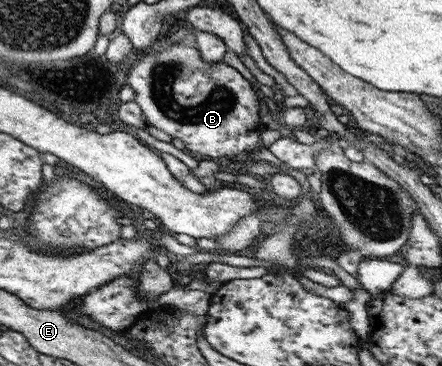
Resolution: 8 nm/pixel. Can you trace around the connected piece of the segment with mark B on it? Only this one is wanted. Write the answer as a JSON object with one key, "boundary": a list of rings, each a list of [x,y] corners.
{"boundary":[[[171,42],[161,50],[139,56],[128,71],[125,85],[133,89],[133,101],[139,105],[147,124],[166,132],[172,139],[181,140],[191,152],[216,160],[219,156],[232,158],[245,153],[251,156],[263,147],[260,133],[264,127],[259,121],[259,97],[236,69],[223,60],[215,64],[203,62],[197,48]]]}

